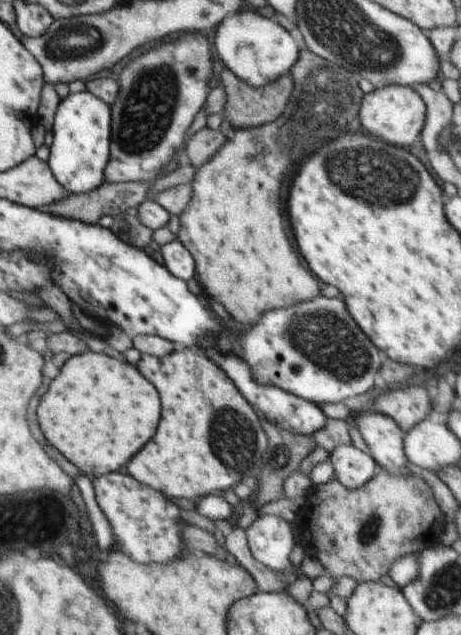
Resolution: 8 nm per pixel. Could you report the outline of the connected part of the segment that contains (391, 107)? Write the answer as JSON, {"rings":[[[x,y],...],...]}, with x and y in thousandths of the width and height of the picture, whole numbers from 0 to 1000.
{"rings":[[[848,134],[790,150],[777,184],[779,187],[772,184],[757,194],[757,206],[774,206],[777,198],[787,197],[796,209],[826,216],[839,225],[852,225],[866,231],[892,231],[913,219],[911,211],[924,187],[924,167],[892,135]]]}

